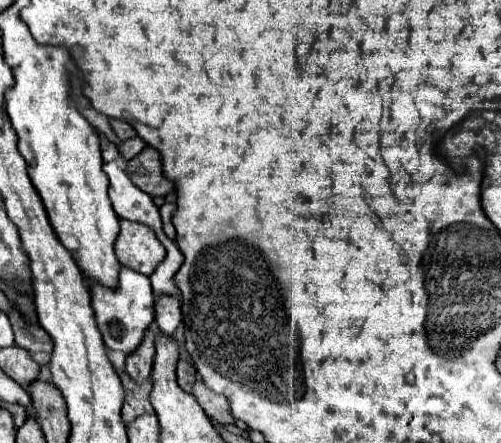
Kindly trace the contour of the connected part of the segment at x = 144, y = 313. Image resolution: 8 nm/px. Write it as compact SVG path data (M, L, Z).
M127 267L121 269L117 289L105 289L101 285L93 285L91 287L91 305L95 309L97 327L103 335L103 343L107 345L107 349L115 349L115 351L123 351L123 353L131 355L141 345L149 325L155 319L153 303L155 303L155 295L153 295L149 277L135 273Z

